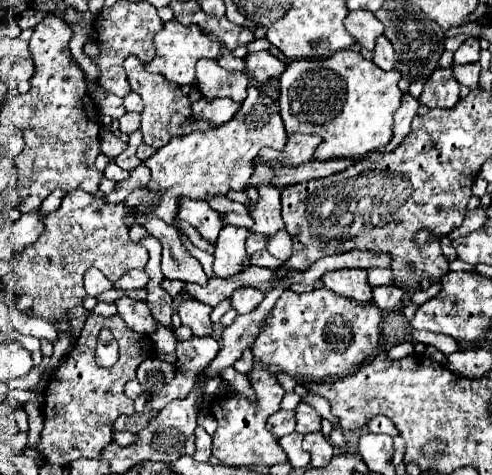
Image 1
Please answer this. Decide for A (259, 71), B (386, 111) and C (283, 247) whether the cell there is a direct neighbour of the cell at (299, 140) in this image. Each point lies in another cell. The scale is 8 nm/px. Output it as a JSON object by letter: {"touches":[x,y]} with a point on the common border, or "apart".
{"A":"apart","B":{"touches":[310,133]},"C":"apart"}

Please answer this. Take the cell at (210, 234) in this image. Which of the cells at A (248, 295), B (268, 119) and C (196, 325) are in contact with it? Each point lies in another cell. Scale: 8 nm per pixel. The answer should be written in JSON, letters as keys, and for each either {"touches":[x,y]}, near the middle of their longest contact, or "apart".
{"A":"apart","B":{"touches":[191,200]},"C":"apart"}

